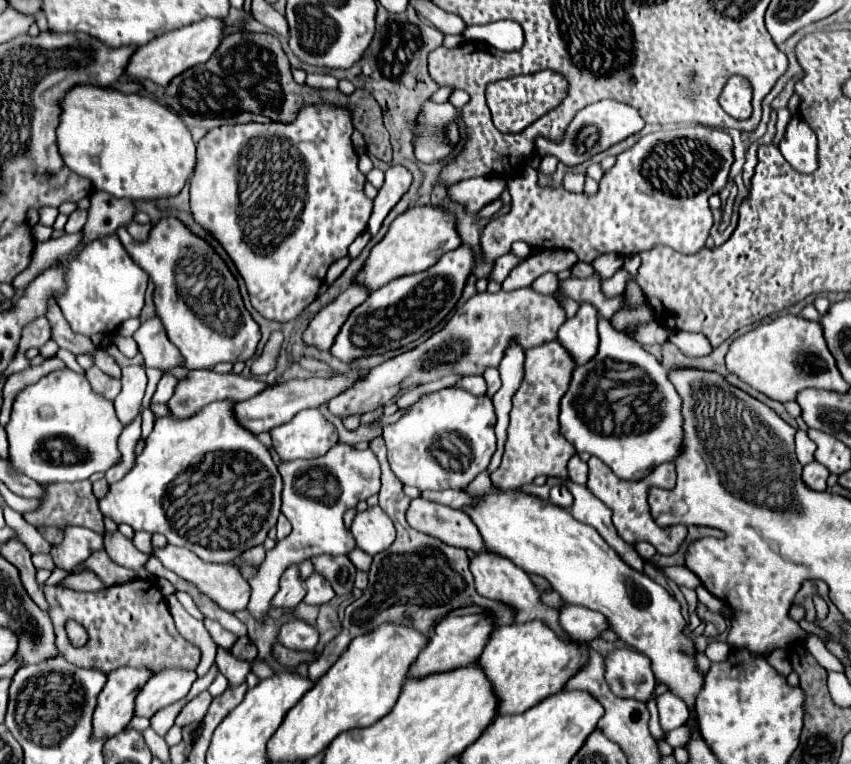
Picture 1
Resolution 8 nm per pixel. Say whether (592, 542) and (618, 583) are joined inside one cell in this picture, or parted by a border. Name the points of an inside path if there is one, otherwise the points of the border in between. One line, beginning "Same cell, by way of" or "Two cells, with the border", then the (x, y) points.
Same cell, by way of (601, 567)

